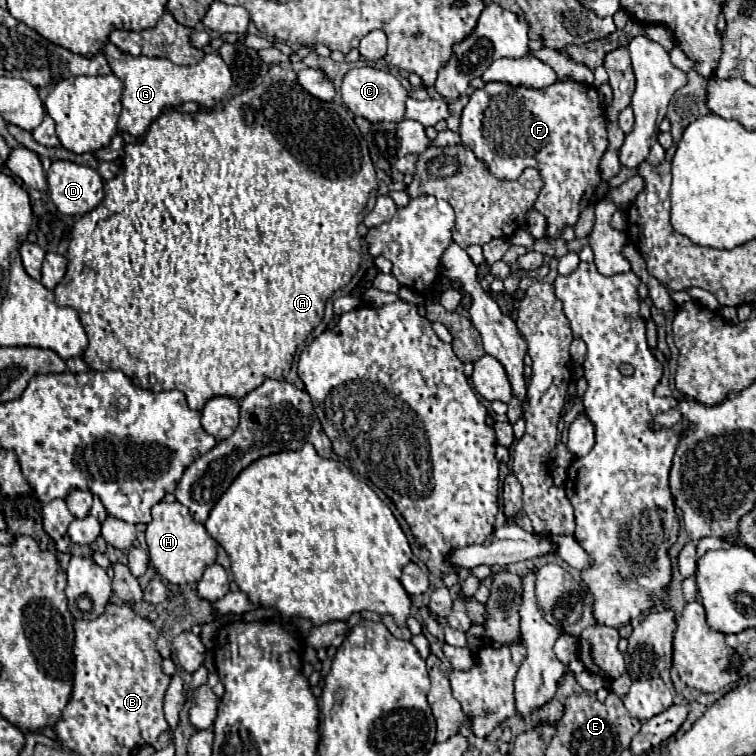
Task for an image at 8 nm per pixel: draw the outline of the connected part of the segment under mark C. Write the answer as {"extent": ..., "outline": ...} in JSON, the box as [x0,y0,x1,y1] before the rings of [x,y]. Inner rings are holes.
{"extent":[342,66,408,122],"outline":[[[370,66],[352,68],[342,82],[342,100],[356,114],[370,122],[402,122],[404,120],[404,100],[408,100],[408,90],[400,84],[396,76]]]}

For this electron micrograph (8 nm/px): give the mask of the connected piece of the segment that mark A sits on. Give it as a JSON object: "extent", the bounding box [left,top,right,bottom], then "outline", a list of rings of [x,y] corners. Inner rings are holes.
{"extent":[54,64,378,410],"outline":[[[272,64],[268,74],[264,76],[262,84],[258,84],[256,88],[250,88],[250,90],[244,90],[236,96],[230,98],[230,102],[222,108],[222,110],[210,110],[210,112],[196,112],[196,114],[188,114],[188,112],[180,112],[178,108],[170,108],[170,110],[164,110],[162,116],[158,120],[152,122],[152,126],[148,128],[148,132],[142,136],[140,142],[136,144],[126,144],[124,146],[124,158],[122,158],[122,168],[120,168],[120,174],[112,180],[108,180],[104,184],[104,202],[94,208],[92,212],[80,216],[72,228],[72,240],[70,240],[70,246],[68,246],[68,270],[66,270],[66,276],[62,278],[62,282],[54,288],[54,294],[56,294],[56,304],[58,306],[70,306],[78,312],[80,316],[80,322],[88,334],[88,348],[82,356],[82,360],[94,368],[94,370],[122,370],[136,386],[140,388],[146,388],[146,390],[152,390],[156,392],[156,382],[162,384],[162,390],[182,390],[186,394],[186,400],[188,400],[188,406],[192,410],[202,410],[206,400],[214,398],[214,396],[230,396],[230,398],[244,398],[248,392],[252,392],[254,388],[258,388],[266,378],[274,378],[274,380],[284,380],[292,368],[292,362],[294,362],[294,354],[296,354],[296,348],[300,344],[306,342],[308,334],[320,324],[322,316],[324,316],[324,304],[326,300],[340,288],[344,288],[350,278],[358,272],[360,268],[360,236],[358,236],[358,224],[364,220],[364,216],[372,210],[372,204],[376,202],[376,196],[378,196],[378,180],[376,180],[376,172],[374,172],[374,166],[372,166],[372,160],[368,156],[368,148],[366,148],[366,142],[358,130],[358,126],[354,124],[354,114],[344,106],[344,104],[336,104],[336,102],[322,102],[322,100],[316,100],[312,94],[304,92],[304,88],[298,84],[296,80],[296,72],[292,68],[282,68],[280,64]],[[264,110],[270,110],[268,118],[264,114]]]}

